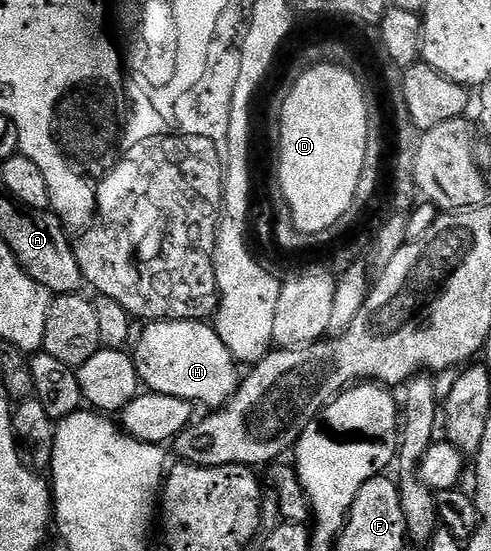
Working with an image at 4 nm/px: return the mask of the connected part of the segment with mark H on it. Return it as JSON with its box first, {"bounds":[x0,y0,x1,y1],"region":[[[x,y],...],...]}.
{"bounds":[132,320,239,409],"region":[[[153,320],[143,326],[139,341],[133,346],[132,356],[136,375],[139,376],[141,384],[153,394],[178,397],[196,405],[206,405],[208,409],[219,409],[227,406],[239,387],[238,365],[229,349],[223,345],[222,339],[218,337],[215,326],[206,321]]]}

